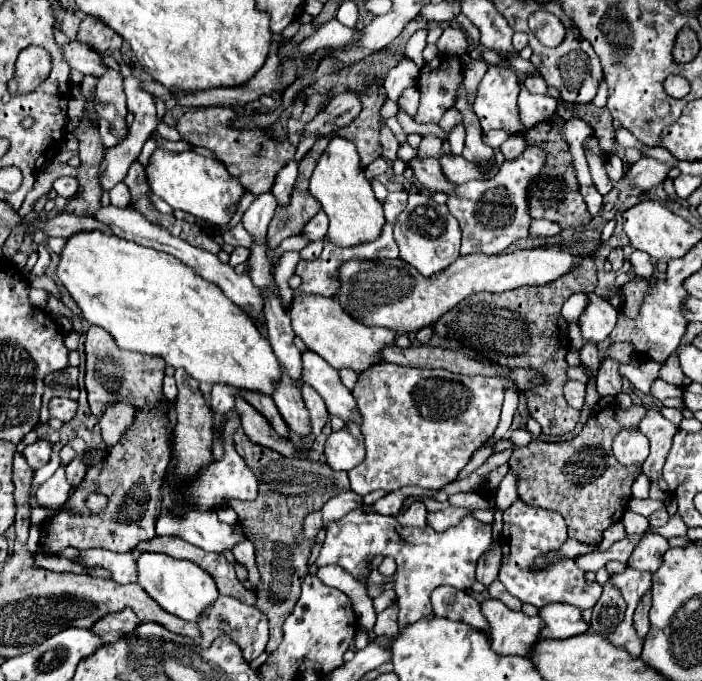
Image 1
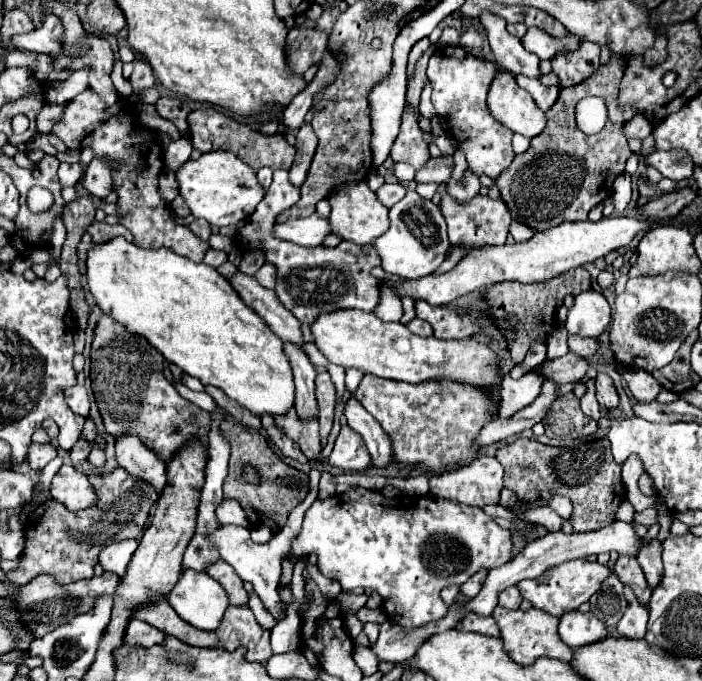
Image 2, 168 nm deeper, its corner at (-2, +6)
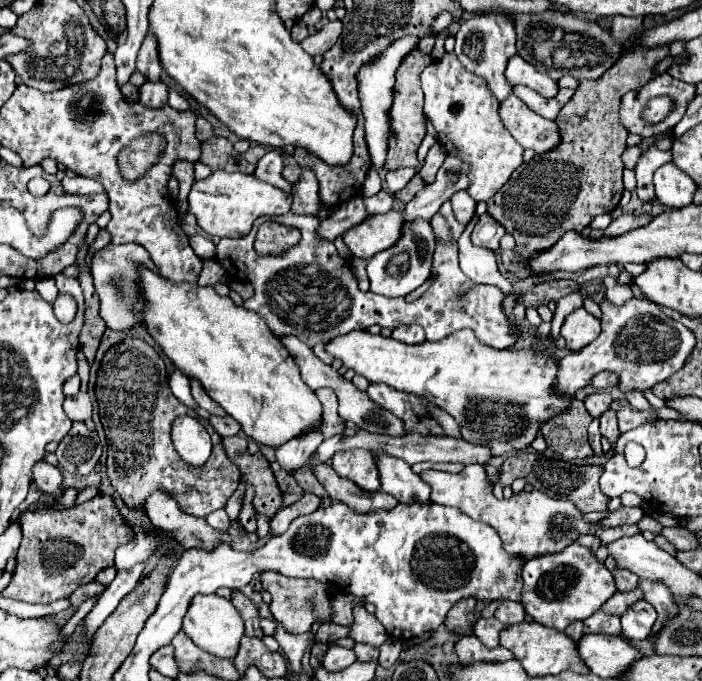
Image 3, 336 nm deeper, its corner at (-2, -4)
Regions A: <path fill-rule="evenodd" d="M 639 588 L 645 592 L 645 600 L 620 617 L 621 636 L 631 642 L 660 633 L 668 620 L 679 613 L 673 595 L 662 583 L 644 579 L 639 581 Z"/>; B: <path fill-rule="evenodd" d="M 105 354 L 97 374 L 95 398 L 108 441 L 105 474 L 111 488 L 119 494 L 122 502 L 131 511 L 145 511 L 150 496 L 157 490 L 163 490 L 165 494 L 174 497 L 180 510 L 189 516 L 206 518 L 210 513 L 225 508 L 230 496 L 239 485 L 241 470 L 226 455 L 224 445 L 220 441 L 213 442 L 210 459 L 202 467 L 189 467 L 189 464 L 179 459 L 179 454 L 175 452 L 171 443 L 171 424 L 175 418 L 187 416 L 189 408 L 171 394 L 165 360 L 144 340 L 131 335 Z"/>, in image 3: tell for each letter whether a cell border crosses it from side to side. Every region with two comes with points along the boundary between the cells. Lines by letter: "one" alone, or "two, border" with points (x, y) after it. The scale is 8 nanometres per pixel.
A: two, border (644, 600), (654, 608), (656, 613), (650, 630), (651, 635)
B: one

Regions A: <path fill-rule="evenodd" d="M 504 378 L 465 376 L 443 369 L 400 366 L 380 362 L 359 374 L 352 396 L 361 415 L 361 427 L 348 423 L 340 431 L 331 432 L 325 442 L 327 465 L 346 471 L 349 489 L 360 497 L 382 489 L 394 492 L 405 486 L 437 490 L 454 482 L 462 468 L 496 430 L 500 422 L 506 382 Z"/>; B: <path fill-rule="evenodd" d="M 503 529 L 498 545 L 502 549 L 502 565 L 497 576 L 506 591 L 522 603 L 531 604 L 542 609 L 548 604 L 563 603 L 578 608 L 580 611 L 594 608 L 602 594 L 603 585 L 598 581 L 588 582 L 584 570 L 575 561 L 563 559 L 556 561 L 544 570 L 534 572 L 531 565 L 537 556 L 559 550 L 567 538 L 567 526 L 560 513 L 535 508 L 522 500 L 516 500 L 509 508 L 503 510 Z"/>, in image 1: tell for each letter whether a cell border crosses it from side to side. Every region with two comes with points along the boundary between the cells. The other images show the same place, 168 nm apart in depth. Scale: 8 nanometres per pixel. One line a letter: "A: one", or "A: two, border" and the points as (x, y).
A: two, border (361, 427), (360, 431), (364, 441), (365, 455), (347, 473)
B: one

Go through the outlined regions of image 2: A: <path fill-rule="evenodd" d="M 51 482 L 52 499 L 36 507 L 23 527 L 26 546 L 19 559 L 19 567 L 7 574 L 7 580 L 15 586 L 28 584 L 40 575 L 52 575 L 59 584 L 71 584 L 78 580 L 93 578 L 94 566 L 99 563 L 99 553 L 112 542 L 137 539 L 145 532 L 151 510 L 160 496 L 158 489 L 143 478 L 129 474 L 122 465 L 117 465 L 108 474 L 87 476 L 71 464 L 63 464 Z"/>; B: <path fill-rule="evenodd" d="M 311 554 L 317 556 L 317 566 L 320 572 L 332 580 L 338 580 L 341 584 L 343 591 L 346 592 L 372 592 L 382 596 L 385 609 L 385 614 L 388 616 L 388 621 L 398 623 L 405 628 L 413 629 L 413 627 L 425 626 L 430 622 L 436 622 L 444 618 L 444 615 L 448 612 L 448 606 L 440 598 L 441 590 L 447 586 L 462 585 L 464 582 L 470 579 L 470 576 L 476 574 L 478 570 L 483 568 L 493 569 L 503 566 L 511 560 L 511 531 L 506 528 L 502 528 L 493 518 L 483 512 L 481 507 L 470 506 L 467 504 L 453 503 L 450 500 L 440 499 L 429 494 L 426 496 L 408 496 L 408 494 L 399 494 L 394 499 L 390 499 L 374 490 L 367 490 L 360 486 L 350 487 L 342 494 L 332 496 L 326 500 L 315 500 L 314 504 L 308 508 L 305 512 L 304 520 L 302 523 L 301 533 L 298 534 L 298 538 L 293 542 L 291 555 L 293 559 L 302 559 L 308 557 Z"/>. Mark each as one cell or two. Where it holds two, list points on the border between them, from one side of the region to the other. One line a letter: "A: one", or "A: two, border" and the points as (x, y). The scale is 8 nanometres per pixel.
A: two, border (89, 476), (88, 481), (97, 493), (95, 505), (72, 510), (60, 501), (52, 499)
B: one

